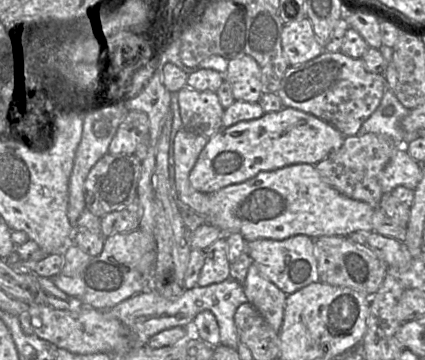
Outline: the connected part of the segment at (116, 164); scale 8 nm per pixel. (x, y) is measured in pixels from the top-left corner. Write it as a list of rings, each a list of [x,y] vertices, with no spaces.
[[[107,153],[89,171],[85,183],[86,208],[97,217],[120,210],[137,198],[137,187],[141,175],[142,161],[134,154]]]

